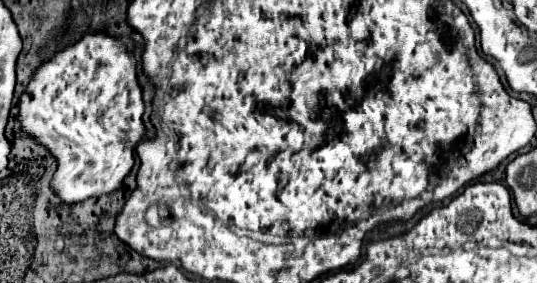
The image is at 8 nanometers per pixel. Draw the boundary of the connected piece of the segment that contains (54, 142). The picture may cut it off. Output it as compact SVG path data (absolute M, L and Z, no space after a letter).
M106 31L86 33L86 35L84 35L82 39L78 39L76 43L72 43L72 45L68 45L68 47L56 51L56 53L52 55L52 59L44 61L44 63L32 73L32 77L30 77L30 81L28 81L28 85L26 85L26 89L24 89L22 95L20 95L20 101L18 101L18 123L20 123L20 131L26 129L24 135L34 137L36 143L42 145L42 147L46 147L46 149L50 151L50 155L56 159L56 171L54 171L54 175L52 175L50 189L54 191L56 199L60 199L60 205L64 205L64 207L72 207L72 205L76 205L76 203L82 203L82 201L90 199L90 197L100 197L100 193L106 195L106 193L112 193L112 191L120 189L122 183L124 183L124 179L128 177L128 173L130 173L132 167L134 167L134 149L136 149L136 145L144 139L146 127L144 127L144 121L142 121L142 115L144 115L144 101L142 101L142 87L140 87L138 75L136 75L136 57L134 57L134 51L128 47L128 45L130 45L128 41L132 41L132 39L130 39L130 37L112 37L112 35L108 35Z

